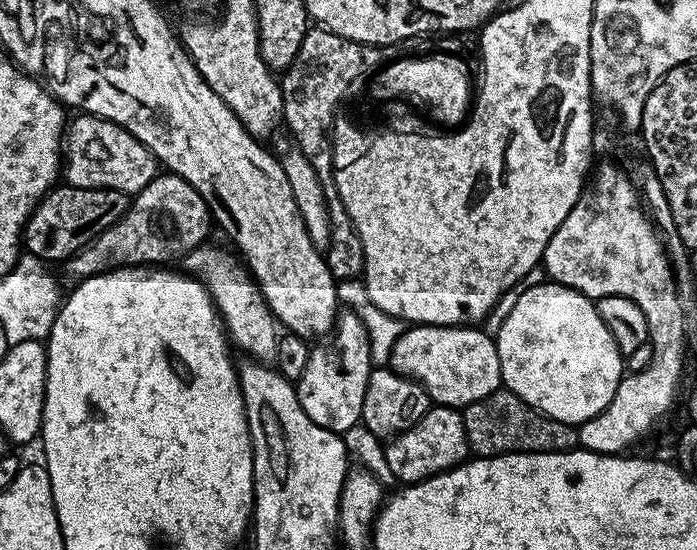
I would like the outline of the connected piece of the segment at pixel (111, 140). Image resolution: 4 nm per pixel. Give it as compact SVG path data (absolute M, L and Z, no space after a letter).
M87 114L77 115L77 120L67 125L66 139L62 144L62 176L69 188L105 188L118 190L125 194L142 191L158 174L156 156L134 134L130 134L122 126L104 120L100 116Z

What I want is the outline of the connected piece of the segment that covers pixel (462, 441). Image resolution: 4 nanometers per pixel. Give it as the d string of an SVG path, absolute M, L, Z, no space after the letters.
M443 406L429 408L418 423L410 426L410 430L391 437L384 444L384 453L386 462L390 462L390 470L394 470L396 480L404 486L449 472L451 468L465 463L470 456L463 411Z

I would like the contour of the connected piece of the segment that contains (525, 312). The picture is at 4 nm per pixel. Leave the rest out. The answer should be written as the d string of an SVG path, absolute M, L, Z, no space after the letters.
M545 282L538 286L532 286L524 293L517 295L514 300L516 301L513 302L508 317L501 322L500 329L494 332L503 387L507 391L513 392L518 398L525 400L530 407L546 413L550 418L558 418L558 422L579 426L585 424L590 418L594 418L602 410L606 410L606 406L610 406L621 380L626 375L626 358L618 350L618 342L614 340L614 334L610 334L610 330L606 328L606 322L602 322L602 318L598 316L594 301L588 296L583 296L578 290L567 288L555 282Z

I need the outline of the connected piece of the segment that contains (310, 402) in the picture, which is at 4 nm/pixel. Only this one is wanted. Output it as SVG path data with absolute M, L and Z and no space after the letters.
M344 310L337 315L335 329L324 343L328 342L321 348L312 348L310 362L306 362L306 374L295 381L294 387L302 410L306 410L313 422L331 432L347 434L355 424L361 423L362 402L374 367L370 338L356 313Z

